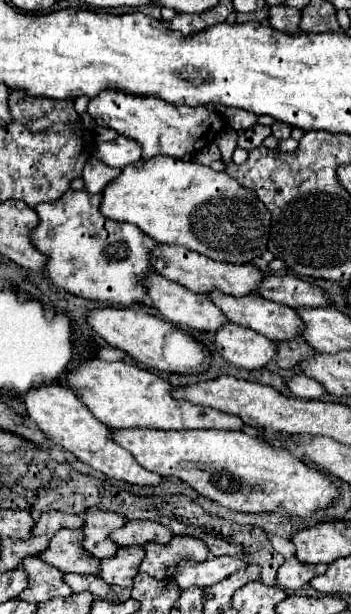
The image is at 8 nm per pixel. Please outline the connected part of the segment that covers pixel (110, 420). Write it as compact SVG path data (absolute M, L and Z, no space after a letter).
M86 360L68 372L68 386L90 408L90 412L108 428L152 428L152 430L192 430L192 428L220 428L242 430L244 422L216 408L192 404L188 400L176 400L172 396L172 384L154 372L138 368L130 362L106 362Z

